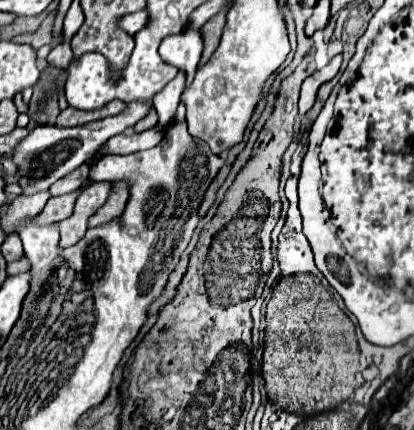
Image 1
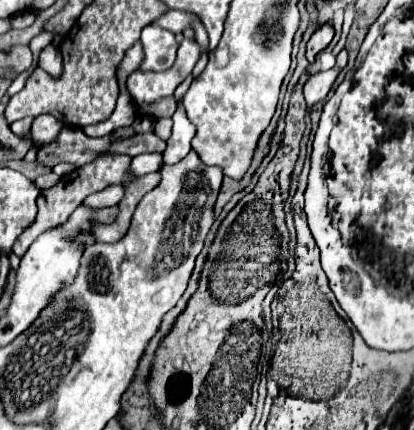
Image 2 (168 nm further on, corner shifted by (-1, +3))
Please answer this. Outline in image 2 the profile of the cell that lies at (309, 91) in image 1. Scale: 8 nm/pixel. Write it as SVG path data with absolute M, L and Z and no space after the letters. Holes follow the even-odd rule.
M343 49L339 55L337 55L337 63L333 69L329 71L321 71L321 73L315 73L309 77L309 81L305 83L303 87L303 93L305 93L305 101L307 101L307 107L313 107L315 103L323 101L331 89L331 85L335 83L339 71L347 65L347 51Z

